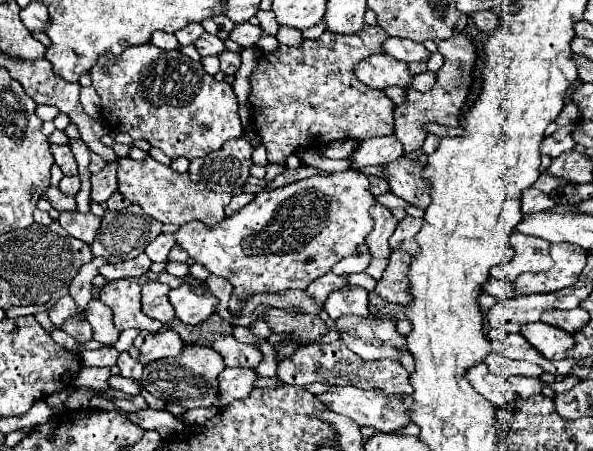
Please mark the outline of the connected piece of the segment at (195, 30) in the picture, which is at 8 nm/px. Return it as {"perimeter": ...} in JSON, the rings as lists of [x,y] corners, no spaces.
{"perimeter":[[[193,23],[193,25],[187,25],[187,27],[179,29],[179,31],[175,33],[175,37],[177,37],[177,41],[179,41],[181,47],[187,47],[187,45],[193,45],[203,33],[205,33],[203,25],[201,25],[201,23]]]}

